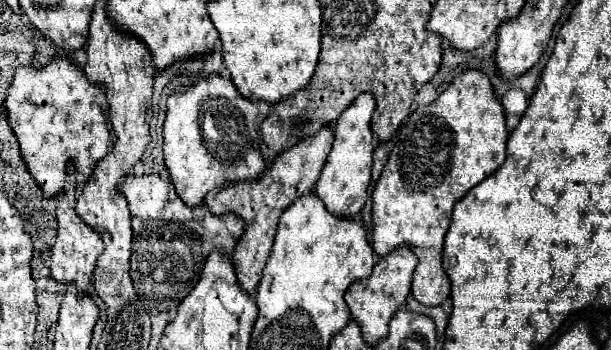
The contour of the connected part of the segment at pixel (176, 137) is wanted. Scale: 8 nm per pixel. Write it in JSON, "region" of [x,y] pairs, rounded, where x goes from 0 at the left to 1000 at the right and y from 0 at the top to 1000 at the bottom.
{"region":[[[357,209],[327,220],[314,243],[298,243],[275,277],[275,317],[268,346],[268,454],[272,454],[275,494],[285,517],[288,551],[304,586],[318,591],[331,580],[340,546],[373,517],[419,511],[429,500],[435,471],[426,431],[426,409],[429,409],[426,351],[439,329],[439,306],[442,300],[435,289],[399,283],[386,254],[386,243],[380,237],[380,226],[363,220]]]}

